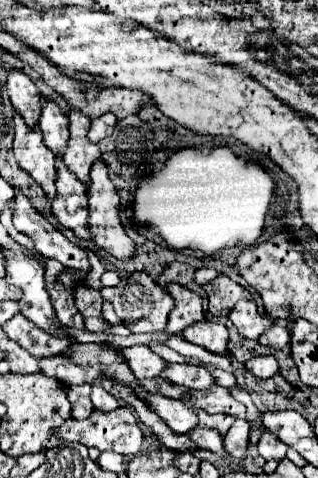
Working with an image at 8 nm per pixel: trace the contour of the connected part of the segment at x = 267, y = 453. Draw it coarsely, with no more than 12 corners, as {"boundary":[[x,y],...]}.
{"boundary":[[263,432],[259,454],[265,460],[283,460],[285,442]]}

